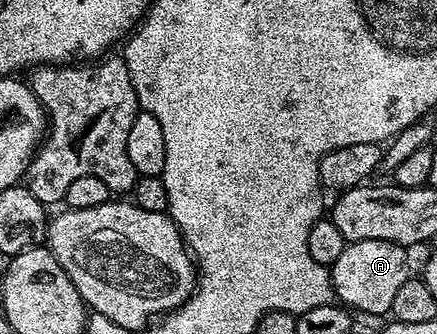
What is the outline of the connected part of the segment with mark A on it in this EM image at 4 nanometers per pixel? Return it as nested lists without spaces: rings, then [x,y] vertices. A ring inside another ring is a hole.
[[[353,240],[345,243],[338,262],[330,265],[334,296],[343,307],[356,314],[374,314],[383,317],[391,313],[398,286],[410,279],[408,272],[409,249],[394,242]]]

